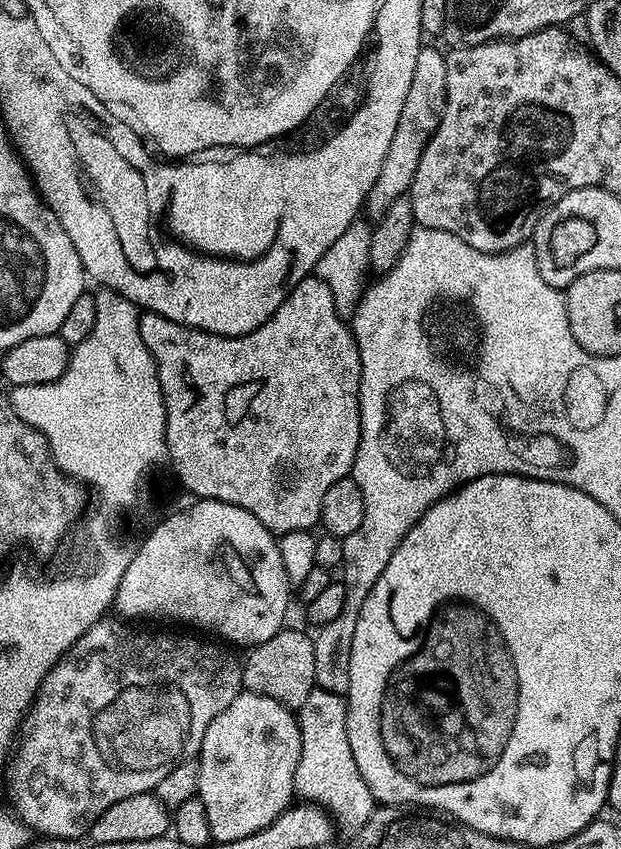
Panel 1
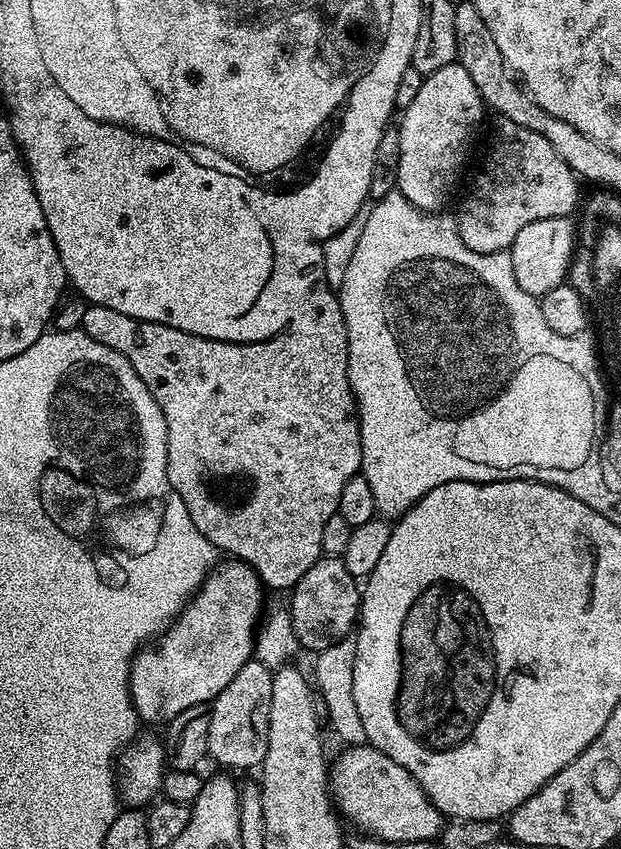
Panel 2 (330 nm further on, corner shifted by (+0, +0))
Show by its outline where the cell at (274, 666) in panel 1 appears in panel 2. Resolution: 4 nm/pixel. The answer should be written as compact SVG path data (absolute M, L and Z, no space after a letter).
M255 658L248 660L230 686L222 690L210 704L208 756L228 768L259 769L266 758L266 742L270 730L270 694L273 669Z

